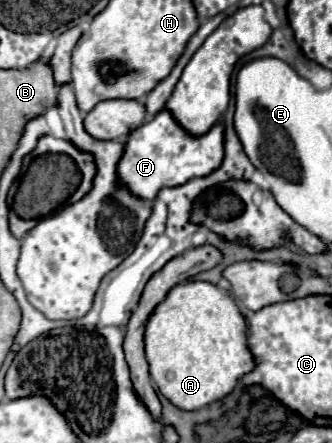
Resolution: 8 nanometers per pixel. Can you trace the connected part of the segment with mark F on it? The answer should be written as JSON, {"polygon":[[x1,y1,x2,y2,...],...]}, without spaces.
{"polygon":[[161,110,153,120,135,128,127,142,125,150,117,162,119,182,131,190,137,198,153,200,163,186,181,186,195,176,207,176,219,168,223,160,223,126,215,124,203,136,189,136,171,116,171,112]]}

